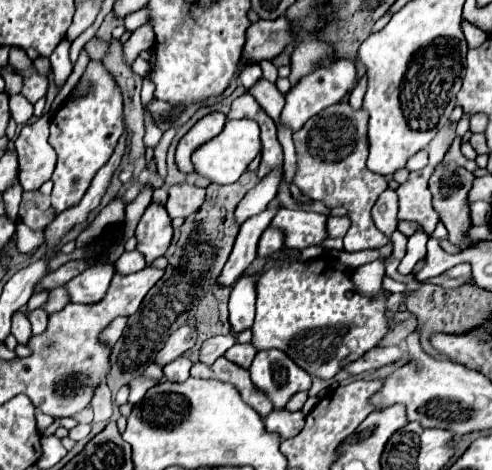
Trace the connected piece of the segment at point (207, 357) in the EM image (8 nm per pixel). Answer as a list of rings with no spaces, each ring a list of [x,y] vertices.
[[[224,335],[224,337],[212,337],[206,339],[200,347],[200,361],[206,365],[212,365],[218,357],[222,357],[232,345],[236,343],[234,335]]]

